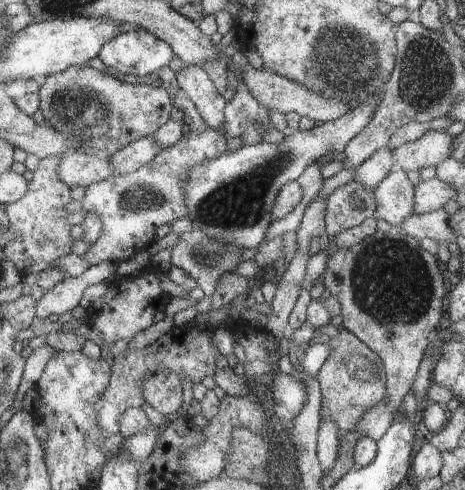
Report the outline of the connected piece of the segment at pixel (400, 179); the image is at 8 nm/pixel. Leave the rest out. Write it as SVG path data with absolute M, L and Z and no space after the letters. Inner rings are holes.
M395 167L392 172L374 189L377 202L373 216L386 220L392 227L400 228L406 217L415 212L415 186L406 172Z

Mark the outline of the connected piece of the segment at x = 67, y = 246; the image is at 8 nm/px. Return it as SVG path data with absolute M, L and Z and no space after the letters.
M52 155L39 160L38 168L33 172L34 177L29 182L28 192L15 203L7 205L6 210L14 224L16 240L6 247L9 259L16 263L16 268L22 278L30 273L41 273L58 269L54 262L72 253L72 243L75 241L70 235L68 211L66 204L72 202L70 188L59 175L59 166L64 156Z

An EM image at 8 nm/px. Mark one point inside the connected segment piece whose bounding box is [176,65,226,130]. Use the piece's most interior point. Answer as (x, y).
(194, 81)

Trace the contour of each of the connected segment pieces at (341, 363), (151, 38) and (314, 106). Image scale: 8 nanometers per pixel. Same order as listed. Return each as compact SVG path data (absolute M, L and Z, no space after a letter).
M346 329L328 344L331 346L331 354L317 377L322 395L321 418L334 419L342 436L356 429L368 409L387 400L387 373L379 354Z
M140 29L121 33L100 49L99 58L108 70L120 75L146 76L168 66L174 58L172 47L151 31Z
M250 65L246 66L241 74L241 80L244 81L250 94L253 94L253 97L262 106L265 106L268 110L274 110L274 112L295 112L301 117L308 117L315 120L315 122L325 123L326 121L335 121L350 110L349 105L326 98L324 95L315 93L304 85L289 81L288 78L274 74L274 72L264 68L256 69Z

